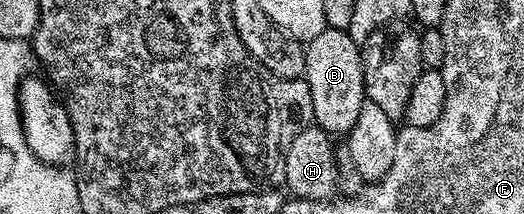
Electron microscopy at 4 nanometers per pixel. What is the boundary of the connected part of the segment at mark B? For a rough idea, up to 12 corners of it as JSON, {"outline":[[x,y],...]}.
{"outline":[[327,27],[305,44],[314,123],[335,136],[368,102],[363,48]]}

